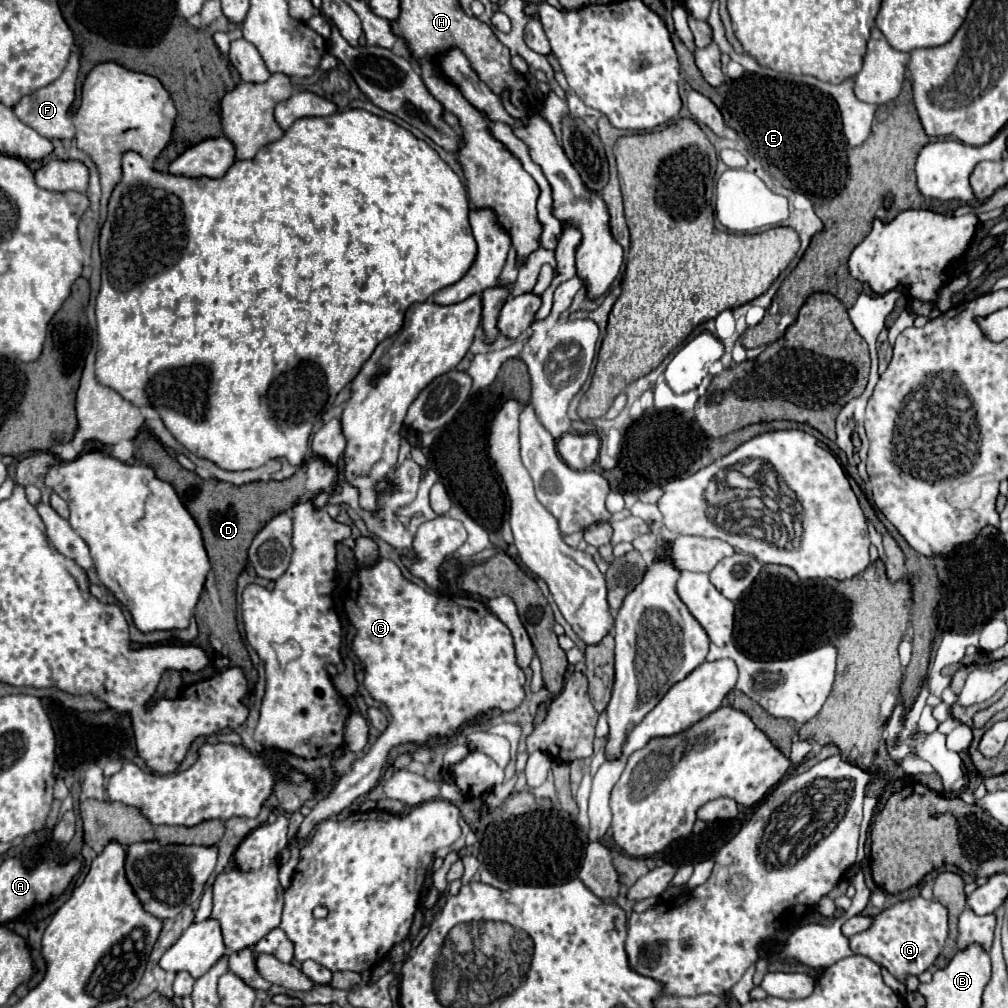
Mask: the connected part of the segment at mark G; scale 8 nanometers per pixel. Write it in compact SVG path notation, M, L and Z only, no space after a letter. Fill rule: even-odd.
M918 896L918 898L898 902L886 910L882 910L874 918L874 924L868 930L854 934L850 938L850 948L854 954L868 956L874 962L878 962L880 966L888 968L888 972L896 980L904 982L908 974L918 976L934 964L934 960L938 958L938 954L944 948L946 936L948 936L946 908L936 900L924 900Z

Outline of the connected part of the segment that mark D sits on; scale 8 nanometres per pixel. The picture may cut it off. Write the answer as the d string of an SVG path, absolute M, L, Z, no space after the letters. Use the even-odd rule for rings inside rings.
M140 430L138 436L134 438L134 458L140 464L150 466L160 480L174 486L182 504L188 508L188 512L198 522L198 526L204 534L204 544L206 544L208 556L212 560L212 570L206 578L206 590L208 592L206 590L202 592L200 602L198 602L196 612L194 612L196 622L198 622L198 630L200 630L198 644L202 640L208 640L210 644L220 640L220 650L222 650L222 646L230 646L230 656L228 656L230 666L242 668L244 674L250 678L254 674L254 666L250 662L246 646L242 644L240 634L236 632L238 628L234 628L236 626L236 618L234 618L234 614L236 614L236 596L234 596L236 594L236 580L238 580L238 576L242 574L242 570L246 566L246 550L248 550L248 544L252 542L250 538L254 538L256 532L260 532L260 528L264 528L262 524L272 520L276 514L282 514L282 512L290 510L298 502L306 502L306 500L314 498L314 494L310 494L304 488L306 466L300 466L294 476L290 476L282 482L272 482L272 480L270 482L256 482L256 484L250 484L252 488L250 486L234 486L234 484L218 482L218 480L214 480L214 482L212 480L202 480L198 474L184 470L166 452L166 448L154 438L154 434L150 434L146 430ZM230 488L232 488L232 496L230 496ZM256 500L260 500L260 504L256 504ZM234 638L238 640L238 646L234 646L236 644Z

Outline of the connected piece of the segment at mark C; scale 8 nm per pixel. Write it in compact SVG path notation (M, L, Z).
M378 558L374 564L358 568L350 578L344 610L356 628L352 650L364 664L364 686L376 702L388 706L392 720L382 736L372 744L368 754L358 758L352 768L338 778L334 788L318 800L318 804L300 824L298 838L306 838L318 822L338 814L356 798L368 794L378 784L392 746L406 742L428 744L436 738L450 738L466 720L478 718L480 714L494 708L510 712L524 700L526 676L516 664L512 636L508 628L494 614L490 614L482 602L470 596L426 592L418 584L406 580L392 560Z

